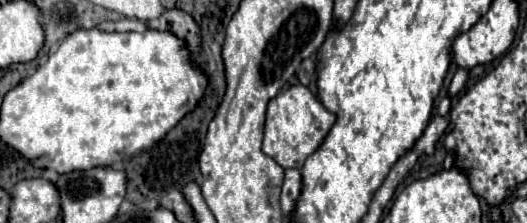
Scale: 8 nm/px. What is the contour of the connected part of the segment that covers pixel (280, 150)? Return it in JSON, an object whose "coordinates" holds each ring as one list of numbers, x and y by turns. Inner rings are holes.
{"coordinates":[[289,86,267,104,263,152,271,156,281,168,301,168,305,160,321,146,333,124,335,116,319,102,319,98,307,86]]}

